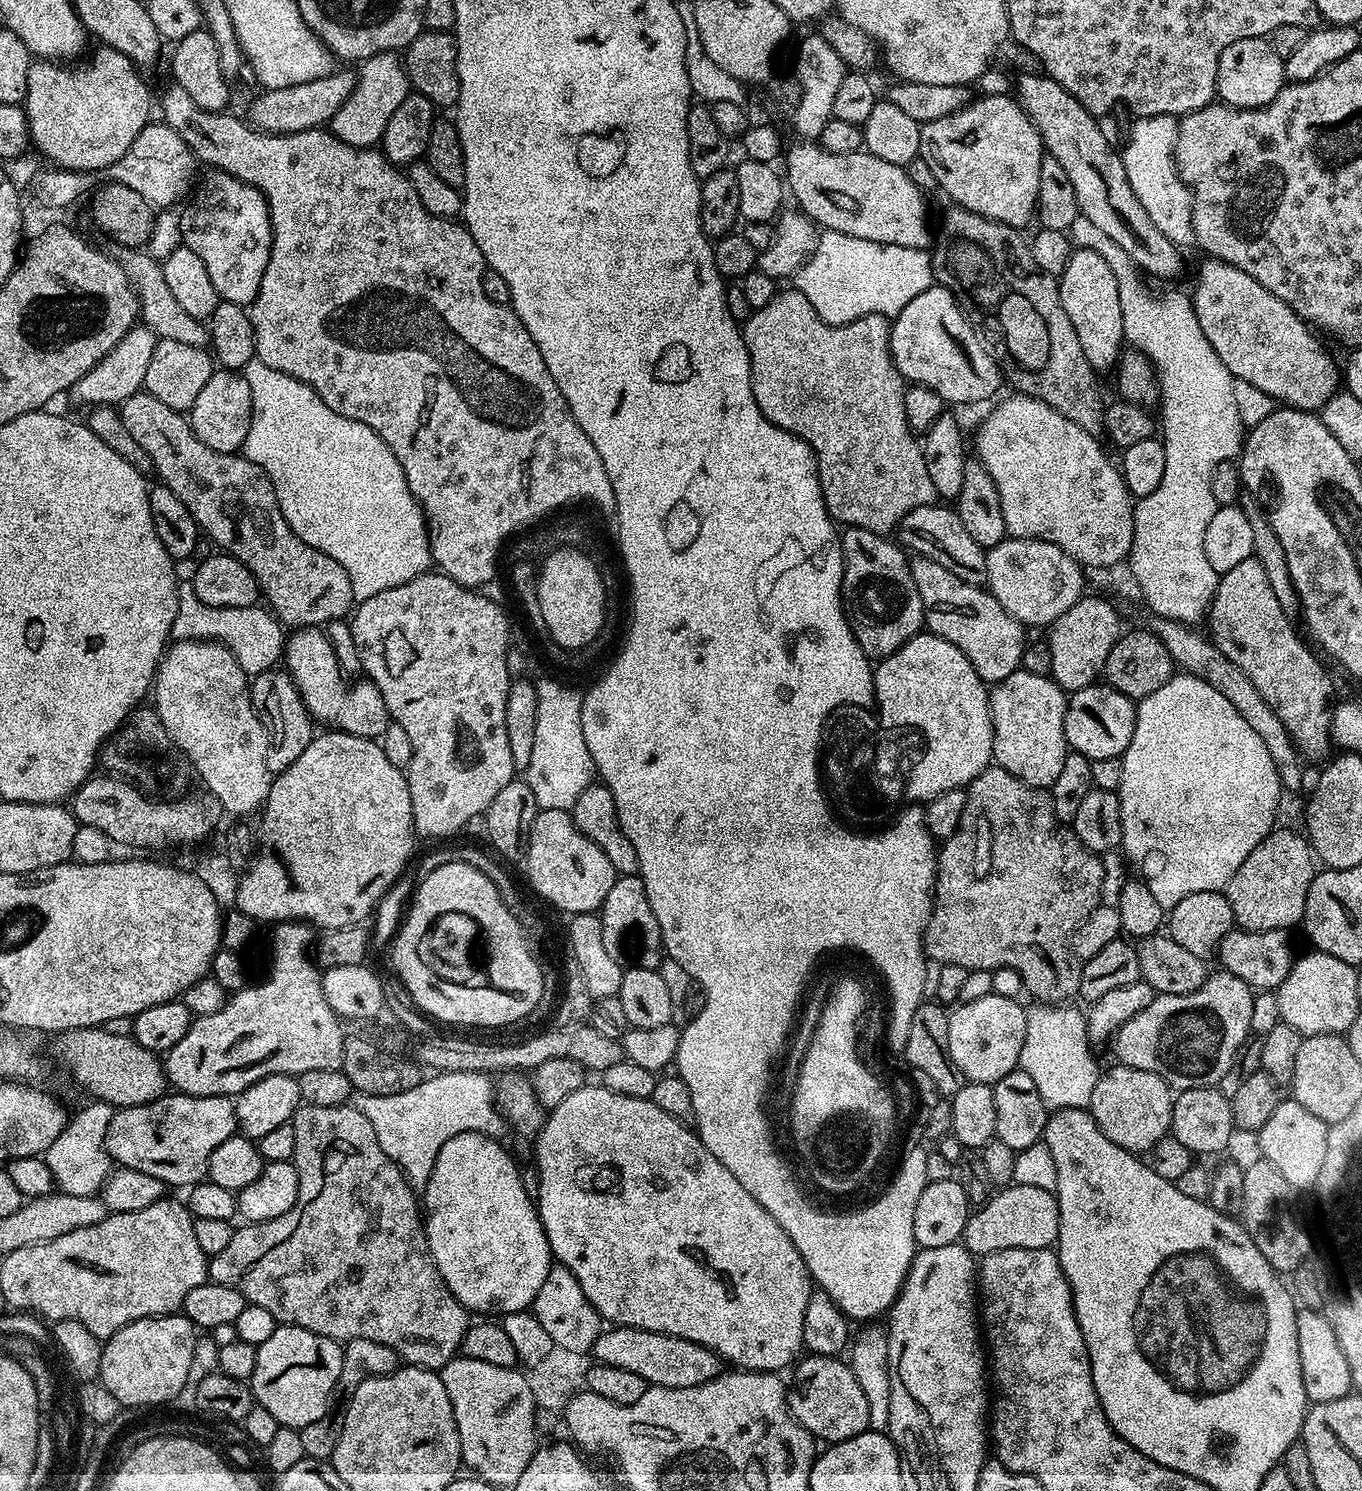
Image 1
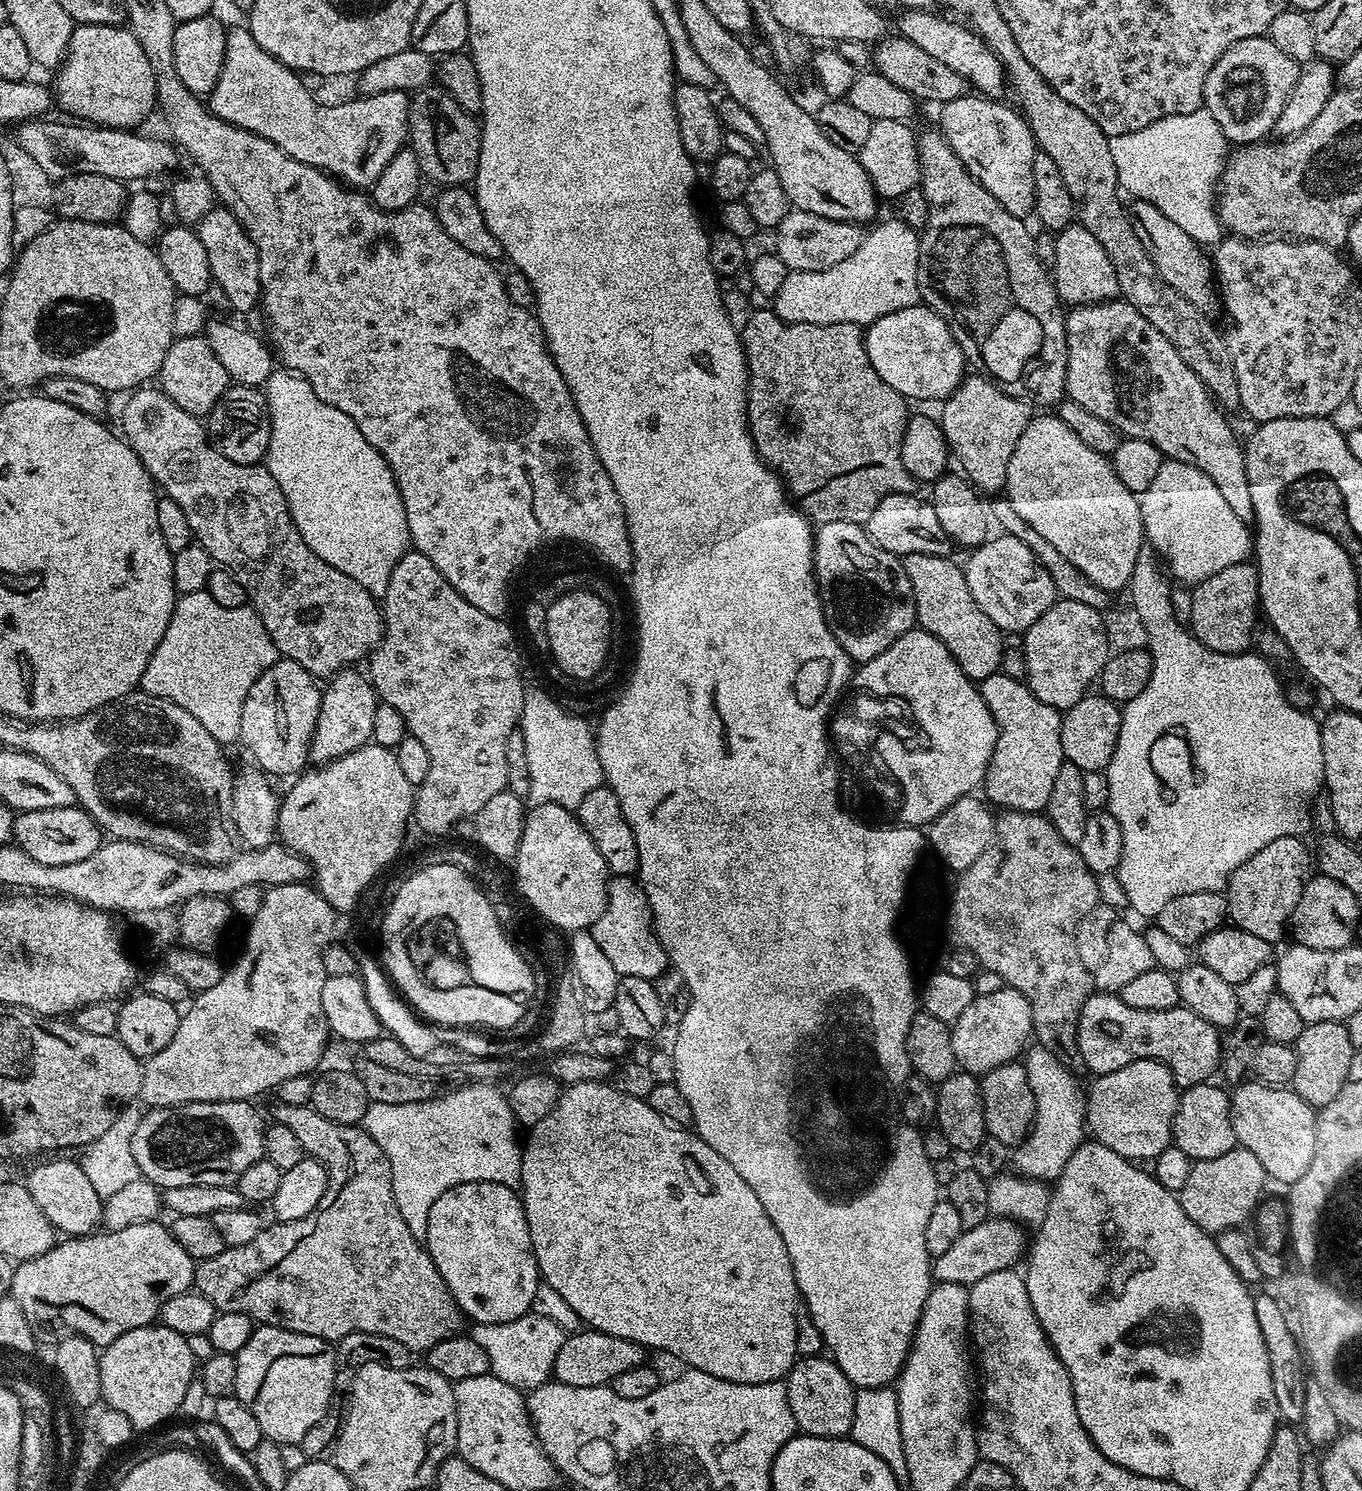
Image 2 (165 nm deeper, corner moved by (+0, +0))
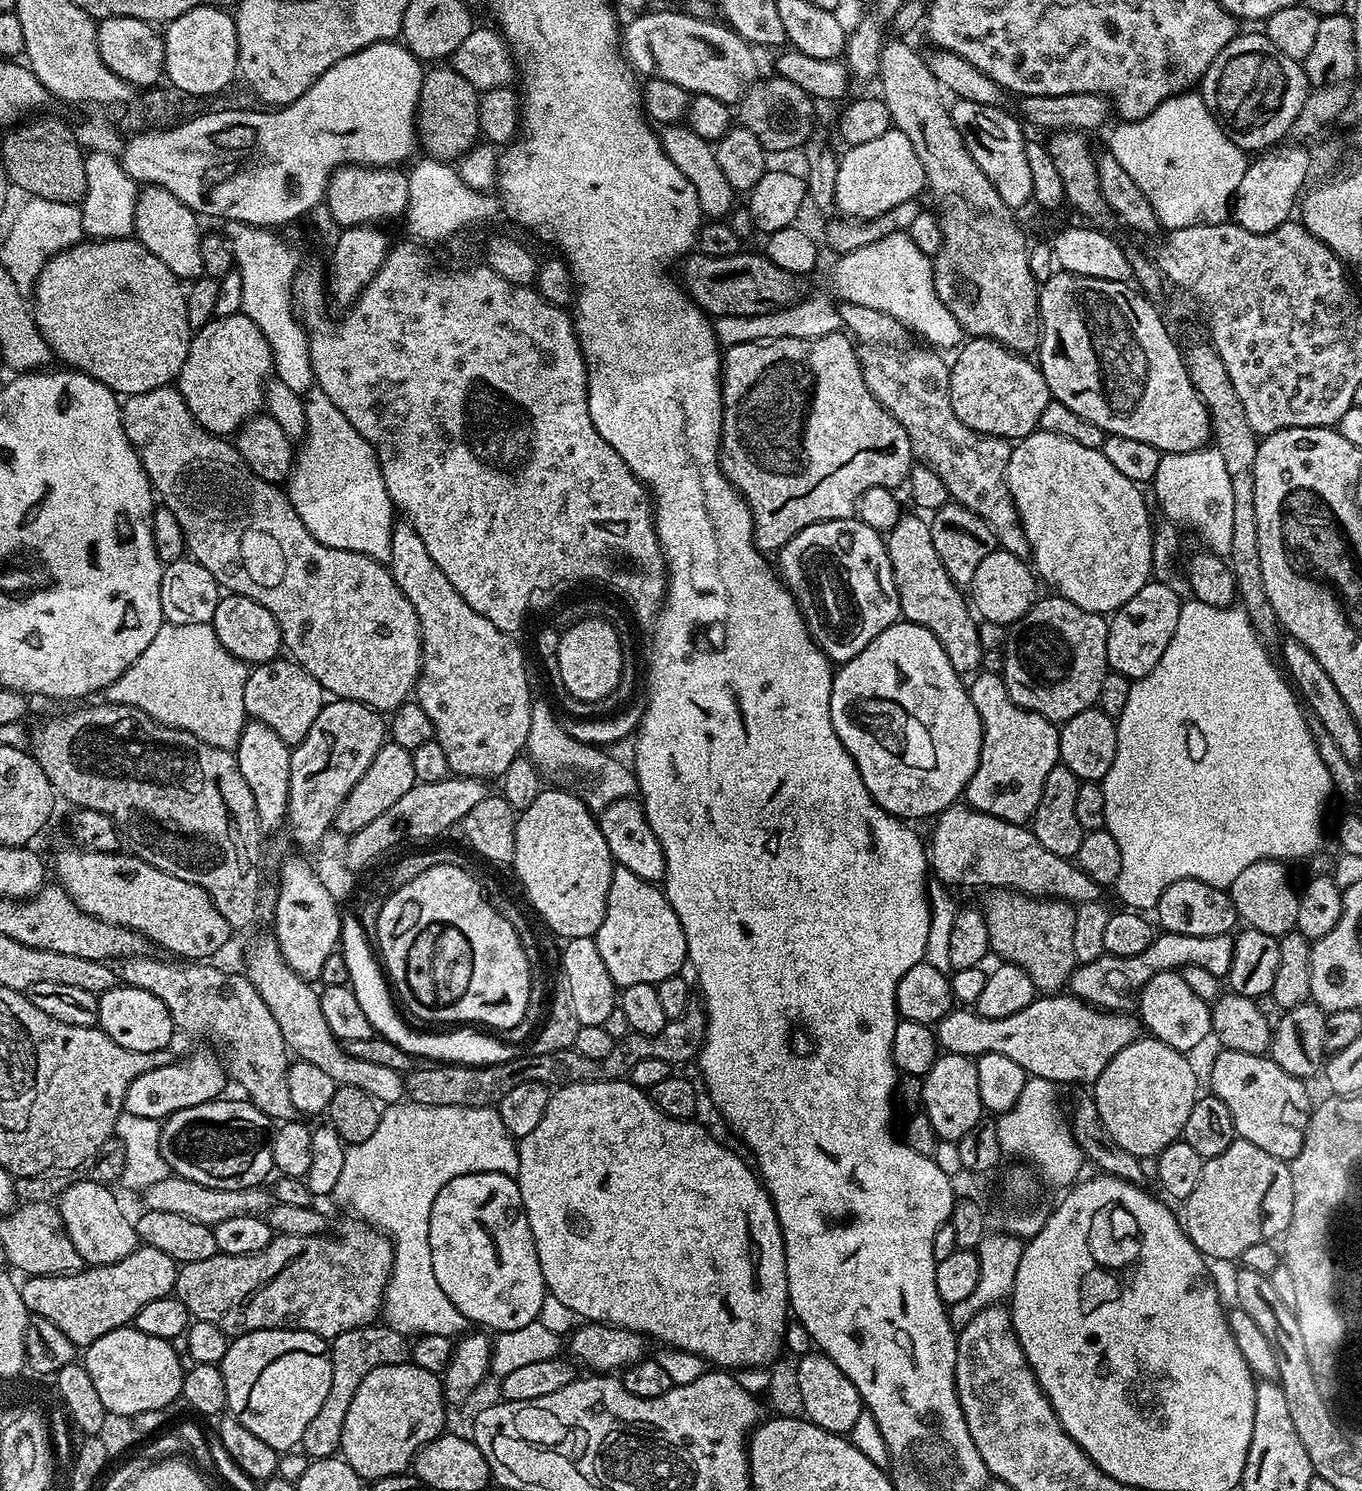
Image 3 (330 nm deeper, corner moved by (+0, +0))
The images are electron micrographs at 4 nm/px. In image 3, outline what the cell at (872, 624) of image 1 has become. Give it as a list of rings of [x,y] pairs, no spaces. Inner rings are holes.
[[[859,518],[827,520],[800,529],[778,553],[778,575],[796,598],[812,641],[833,665],[862,654],[882,630],[901,619],[885,537]]]

